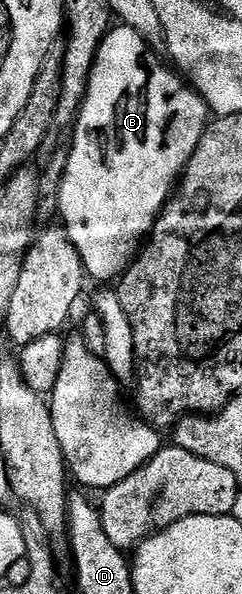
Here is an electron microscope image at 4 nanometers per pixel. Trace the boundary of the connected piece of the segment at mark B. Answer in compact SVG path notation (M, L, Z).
M111 27L109 34L102 39L102 45L96 54L96 62L90 75L90 84L86 88L86 101L82 103L82 110L78 113L76 123L72 128L74 145L68 148L66 173L62 179L58 210L68 238L80 254L82 264L86 268L87 277L93 279L95 276L98 280L111 280L111 282L114 282L129 268L131 260L139 251L144 238L149 237L154 224L158 221L158 216L162 213L162 207L170 199L182 173L185 172L186 163L192 158L192 154L202 137L202 132L206 129L208 123L208 109L205 99L169 63L166 63L167 65L162 64L162 60L158 56L161 55L151 48L148 41L140 38L140 34L135 28Z

